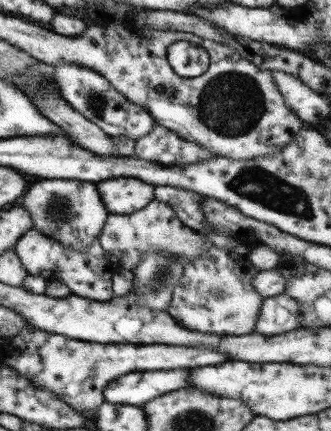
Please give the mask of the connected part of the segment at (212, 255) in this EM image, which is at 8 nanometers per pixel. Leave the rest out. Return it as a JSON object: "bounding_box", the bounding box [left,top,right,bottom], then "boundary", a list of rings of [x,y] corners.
{"bounding_box":[165,244,263,334],"boundary":[[[209,244],[203,255],[183,267],[165,311],[182,328],[201,334],[250,334],[263,302],[262,297],[252,289],[252,279],[257,272],[250,266],[248,257],[238,256]]]}

